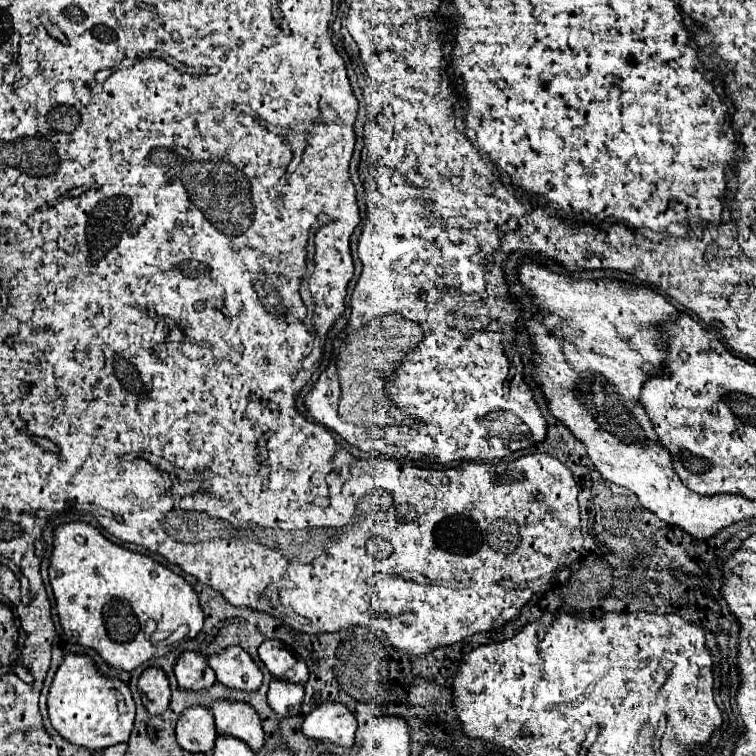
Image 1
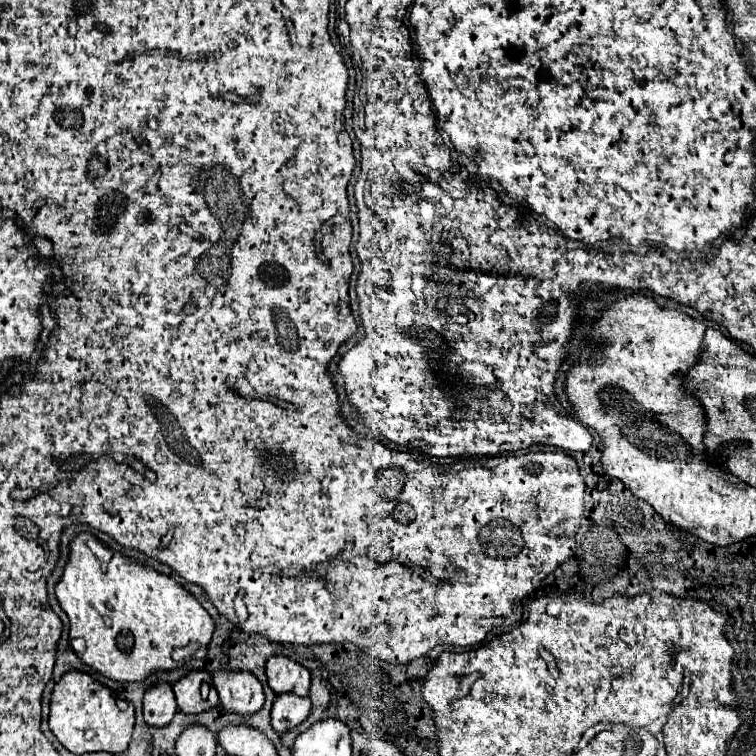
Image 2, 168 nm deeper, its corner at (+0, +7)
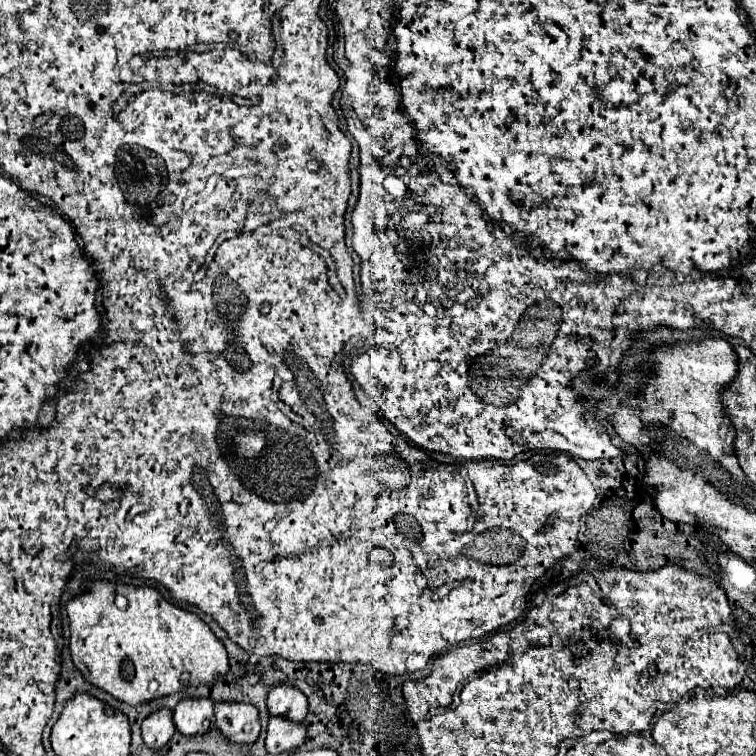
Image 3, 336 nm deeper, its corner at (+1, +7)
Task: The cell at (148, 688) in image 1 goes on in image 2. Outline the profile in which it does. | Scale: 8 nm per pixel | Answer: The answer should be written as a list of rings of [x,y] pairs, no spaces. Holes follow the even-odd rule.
[[[169,683],[155,685],[145,693],[143,715],[145,715],[147,725],[151,727],[169,725],[175,713],[177,713],[177,703],[175,703],[175,695]]]

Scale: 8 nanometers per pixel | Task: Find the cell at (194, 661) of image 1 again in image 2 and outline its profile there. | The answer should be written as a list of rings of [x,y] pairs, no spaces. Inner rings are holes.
[[[207,671],[189,673],[187,677],[183,677],[181,681],[177,681],[173,685],[173,693],[177,697],[179,711],[187,713],[187,715],[197,715],[197,713],[209,711],[219,703],[217,691],[215,691],[213,681],[211,681],[211,675]],[[201,685],[209,685],[207,701],[203,701],[203,697],[201,697]]]

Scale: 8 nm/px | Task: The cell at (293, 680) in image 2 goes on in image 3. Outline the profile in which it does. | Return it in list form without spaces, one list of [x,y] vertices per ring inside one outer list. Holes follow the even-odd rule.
[[[276,683],[268,693],[268,711],[270,715],[286,715],[292,721],[304,721],[308,699],[292,683]]]

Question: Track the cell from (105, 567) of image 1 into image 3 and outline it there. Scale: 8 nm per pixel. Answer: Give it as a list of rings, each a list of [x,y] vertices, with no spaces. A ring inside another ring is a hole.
[[[106,579],[90,581],[86,589],[72,597],[66,603],[68,619],[70,619],[70,651],[72,651],[72,661],[82,675],[108,691],[112,697],[136,705],[144,703],[162,695],[176,693],[180,689],[180,675],[184,671],[190,673],[190,683],[200,685],[200,683],[212,683],[218,675],[224,675],[228,671],[228,655],[220,639],[210,631],[210,627],[190,611],[184,611],[182,607],[170,603],[160,595],[158,589],[154,587],[136,587],[136,585],[126,585],[126,583],[114,583]],[[124,595],[128,599],[128,609],[120,611],[114,605],[114,597]]]

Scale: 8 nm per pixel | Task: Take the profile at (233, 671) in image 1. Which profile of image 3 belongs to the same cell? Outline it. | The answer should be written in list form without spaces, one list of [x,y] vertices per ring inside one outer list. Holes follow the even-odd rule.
[[[218,701],[214,717],[216,727],[236,743],[252,743],[260,733],[260,715],[252,703]]]

